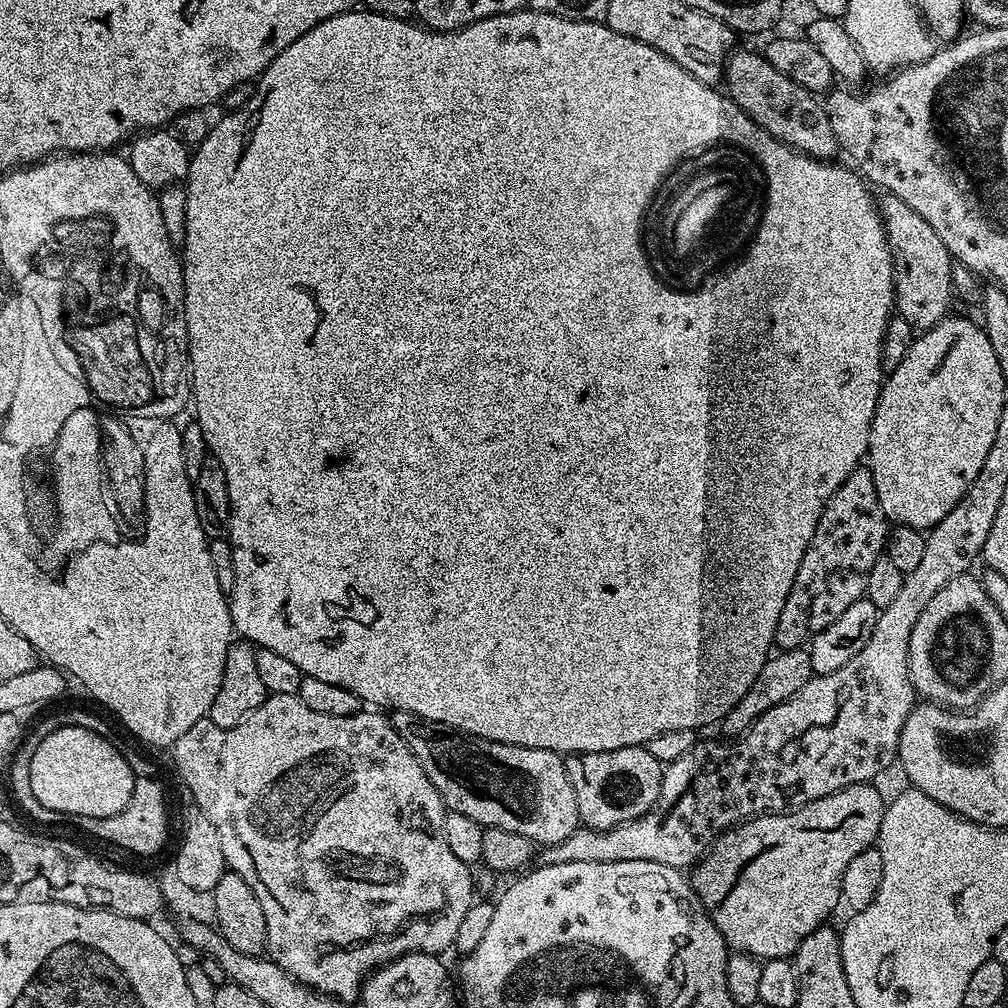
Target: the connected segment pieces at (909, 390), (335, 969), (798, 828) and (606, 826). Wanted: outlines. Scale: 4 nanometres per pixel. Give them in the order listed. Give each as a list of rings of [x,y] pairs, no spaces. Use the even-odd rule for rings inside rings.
[[[949,314],[935,324],[932,328],[925,328],[913,339],[910,350],[906,350],[906,358],[898,362],[893,372],[887,373],[886,379],[880,386],[878,406],[874,410],[874,422],[870,426],[870,442],[868,443],[868,455],[866,466],[872,471],[874,478],[874,490],[878,490],[878,502],[882,506],[885,516],[893,525],[905,524],[911,528],[927,530],[933,528],[966,494],[970,482],[978,478],[978,470],[982,470],[982,462],[986,462],[986,454],[990,454],[990,442],[994,430],[998,430],[998,418],[1002,414],[1002,406],[1006,403],[1004,396],[1004,384],[1006,378],[998,366],[998,358],[994,358],[994,350],[990,347],[990,338],[986,338],[983,327],[975,319],[967,320],[964,316]]]
[[[269,694],[258,710],[254,710],[233,728],[214,726],[214,722],[207,718],[194,722],[194,726],[190,726],[190,730],[186,730],[186,734],[182,734],[182,738],[172,745],[170,755],[176,763],[181,782],[192,795],[191,803],[201,808],[210,822],[214,822],[214,830],[218,830],[218,842],[222,842],[225,865],[246,878],[246,886],[250,886],[258,902],[262,902],[268,935],[267,955],[298,982],[327,996],[351,1002],[361,995],[366,977],[393,960],[418,951],[443,954],[447,948],[451,949],[455,945],[458,926],[462,918],[466,918],[466,910],[470,910],[474,903],[474,872],[452,853],[450,846],[446,846],[446,838],[442,838],[442,822],[446,811],[444,799],[438,790],[434,790],[434,782],[426,778],[426,770],[422,770],[418,758],[414,758],[410,746],[406,746],[383,711],[361,710],[352,716],[318,714],[318,710],[310,710],[310,706],[306,706],[299,695]]]
[[[871,783],[855,784],[849,788],[838,790],[829,796],[818,798],[809,804],[804,804],[795,810],[753,816],[751,820],[745,820],[744,823],[736,825],[735,828],[729,828],[727,832],[716,837],[716,843],[696,861],[691,869],[690,883],[694,895],[700,899],[705,912],[711,916],[717,930],[722,934],[724,943],[728,945],[732,952],[744,952],[748,956],[755,956],[761,962],[782,960],[795,953],[797,946],[806,938],[806,934],[810,934],[815,928],[821,927],[827,921],[824,919],[835,910],[836,903],[838,905],[841,903],[842,874],[846,874],[846,866],[849,864],[850,858],[855,858],[857,854],[862,854],[862,850],[871,848],[877,843],[886,800],[885,797],[880,797],[878,789],[872,787],[876,786]]]
[[[626,746],[618,750],[602,750],[601,752],[578,752],[564,756],[564,769],[570,778],[570,786],[574,790],[574,798],[578,802],[578,814],[583,827],[592,828],[595,832],[605,832],[652,811],[662,786],[664,768],[644,746]]]

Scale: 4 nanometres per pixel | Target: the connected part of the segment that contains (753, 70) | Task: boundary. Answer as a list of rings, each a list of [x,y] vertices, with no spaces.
[[[733,51],[724,65],[722,80],[725,85],[728,83],[726,95],[732,99],[733,105],[739,108],[743,115],[749,116],[758,127],[769,132],[775,140],[781,140],[791,146],[795,152],[813,156],[815,160],[831,161],[835,157],[832,155],[838,152],[838,145],[823,103],[798,82],[786,78],[782,70],[774,70],[774,66],[770,66],[770,62],[759,51]]]

